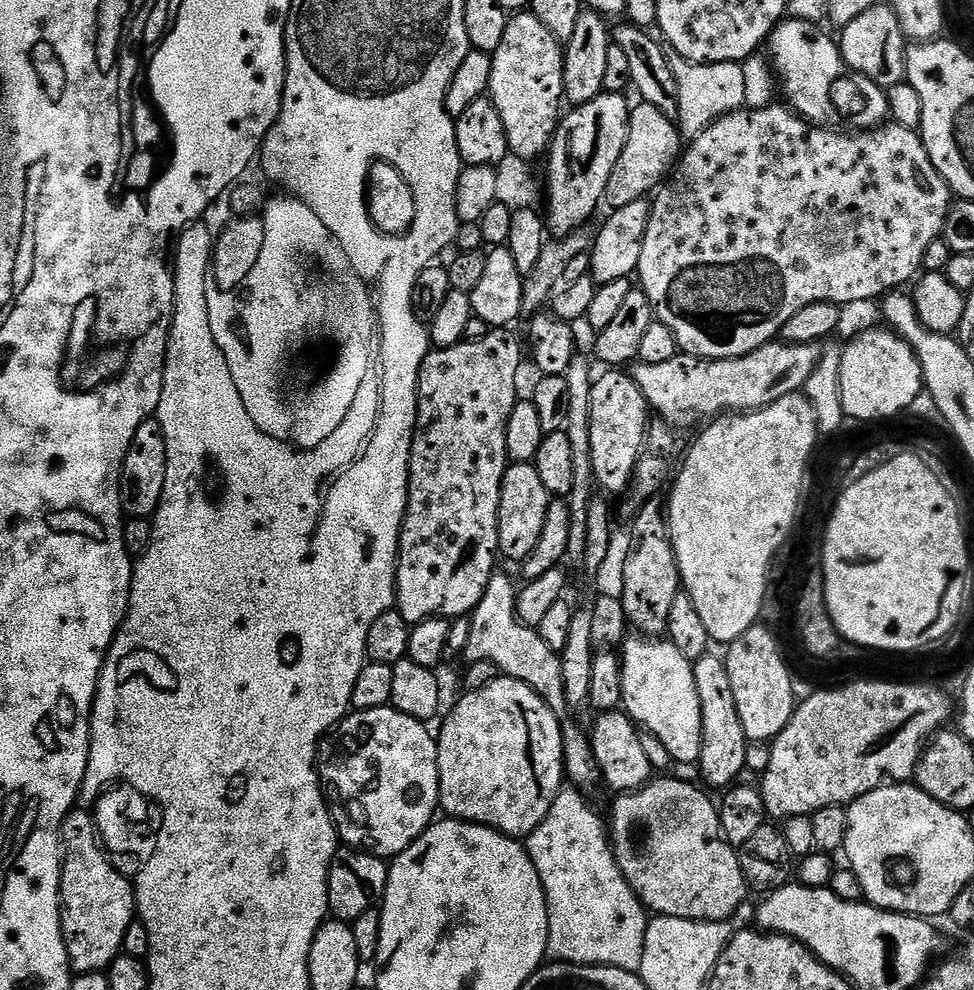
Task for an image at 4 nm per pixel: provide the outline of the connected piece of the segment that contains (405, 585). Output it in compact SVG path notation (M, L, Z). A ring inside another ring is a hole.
M488 330L481 340L465 339L449 348L429 351L420 368L420 381L416 387L416 433L412 439L412 453L408 463L408 505L404 511L404 525L400 531L400 554L396 565L395 607L406 618L409 626L420 624L432 616L441 618L467 617L478 606L490 578L497 571L496 560L500 551L498 530L500 529L500 483L508 469L509 458L506 450L506 426L510 414L518 403L516 396L516 375L520 372L520 344L508 330Z

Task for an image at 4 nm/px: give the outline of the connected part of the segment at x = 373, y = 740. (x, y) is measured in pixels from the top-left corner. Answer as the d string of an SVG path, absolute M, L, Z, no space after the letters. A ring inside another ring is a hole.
M389 706L387 708L366 710L365 712L353 711L351 714L345 716L336 725L331 735L327 737L326 743L318 752L320 783L325 793L327 793L328 807L332 814L332 820L336 824L339 839L347 847L355 848L362 852L369 852L372 856L395 858L402 855L427 830L428 825L433 823L434 817L437 815L435 812L438 812L440 802L440 771L438 770L438 740L433 733L432 736L428 733L428 728L429 725L427 723L410 718L406 714L399 712L398 709Z

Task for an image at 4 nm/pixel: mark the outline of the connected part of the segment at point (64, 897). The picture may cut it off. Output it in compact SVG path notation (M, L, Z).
M88 810L69 812L62 829L60 925L73 973L107 970L114 958L121 955L126 930L137 916L133 881L108 859L100 842L95 815Z

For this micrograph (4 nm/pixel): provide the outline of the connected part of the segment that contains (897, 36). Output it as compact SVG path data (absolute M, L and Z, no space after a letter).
M879 2L865 13L858 15L848 25L841 27L838 34L840 53L846 62L858 74L870 78L879 88L885 90L905 83L906 80L906 41L898 18L887 3Z

